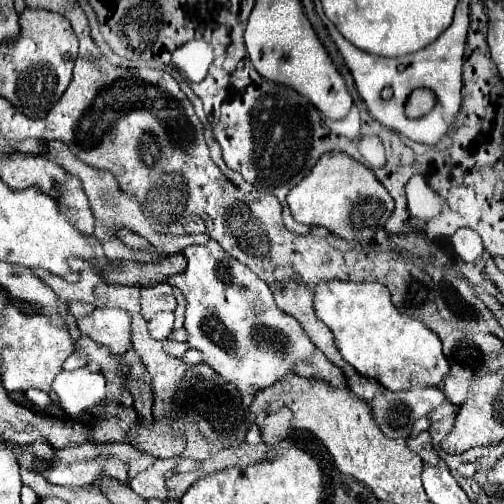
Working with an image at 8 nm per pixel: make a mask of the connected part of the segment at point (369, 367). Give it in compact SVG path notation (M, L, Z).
M324 281L318 283L314 291L314 311L320 321L326 323L326 327L334 335L334 343L344 357L360 375L378 381L386 389L402 391L410 387L424 387L424 385L438 385L442 377L448 373L448 361L442 353L442 341L440 337L430 331L422 321L412 319L404 313L400 313L392 301L390 293L380 283L350 283L350 281Z

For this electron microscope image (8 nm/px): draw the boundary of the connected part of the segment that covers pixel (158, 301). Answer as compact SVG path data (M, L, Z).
M168 283L144 287L140 291L140 299L142 299L144 319L152 319L152 315L158 311L174 311L176 309L176 299L174 299L172 287Z

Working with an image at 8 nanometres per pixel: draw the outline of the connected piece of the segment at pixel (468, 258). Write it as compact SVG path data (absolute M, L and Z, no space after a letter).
M458 229L454 235L452 235L452 247L454 247L454 253L466 261L466 263L472 263L476 259L482 257L484 253L484 245L482 245L482 239L476 231L472 229Z

